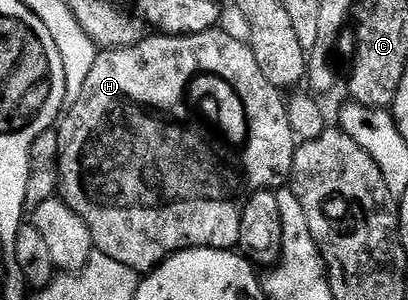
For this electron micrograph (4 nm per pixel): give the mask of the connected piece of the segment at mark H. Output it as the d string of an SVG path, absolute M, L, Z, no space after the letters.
M218 27L211 31L203 31L199 35L182 37L149 35L153 37L146 36L122 49L98 52L79 99L60 118L57 129L59 155L55 166L60 200L65 201L67 207L71 207L71 211L75 211L79 219L83 219L83 223L87 223L87 231L91 231L96 252L115 259L115 263L123 263L123 267L133 270L138 275L148 274L174 253L182 253L184 249L236 250L241 243L239 227L249 197L258 193L260 189L276 190L292 178L293 160L299 142L291 131L291 123L287 123L286 98L282 90L276 89L267 81L248 44L242 38L240 41L223 30L224 28Z

